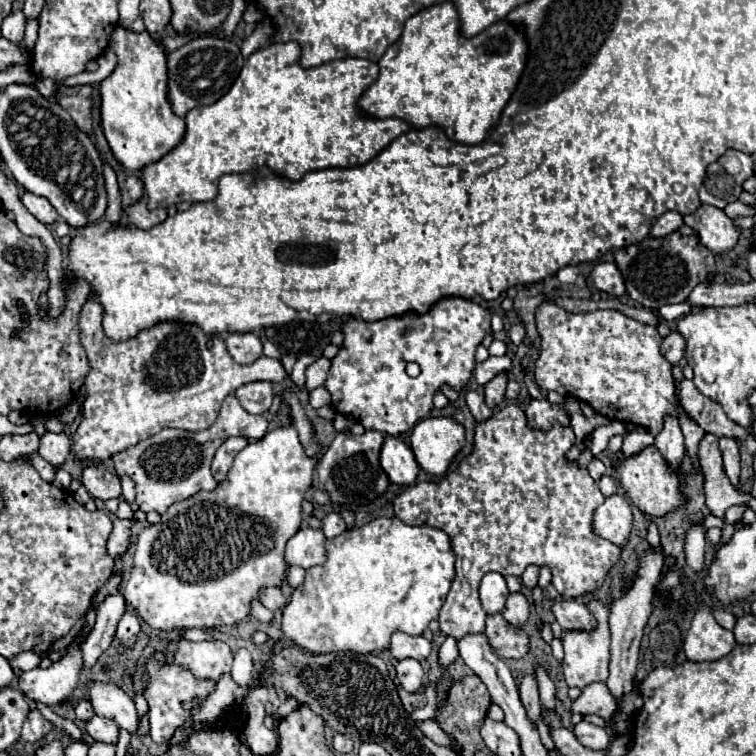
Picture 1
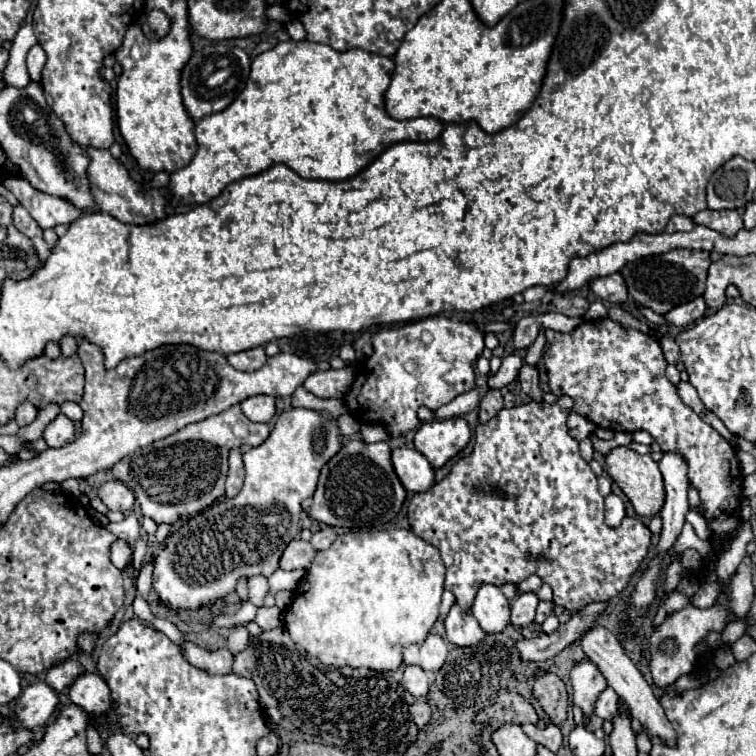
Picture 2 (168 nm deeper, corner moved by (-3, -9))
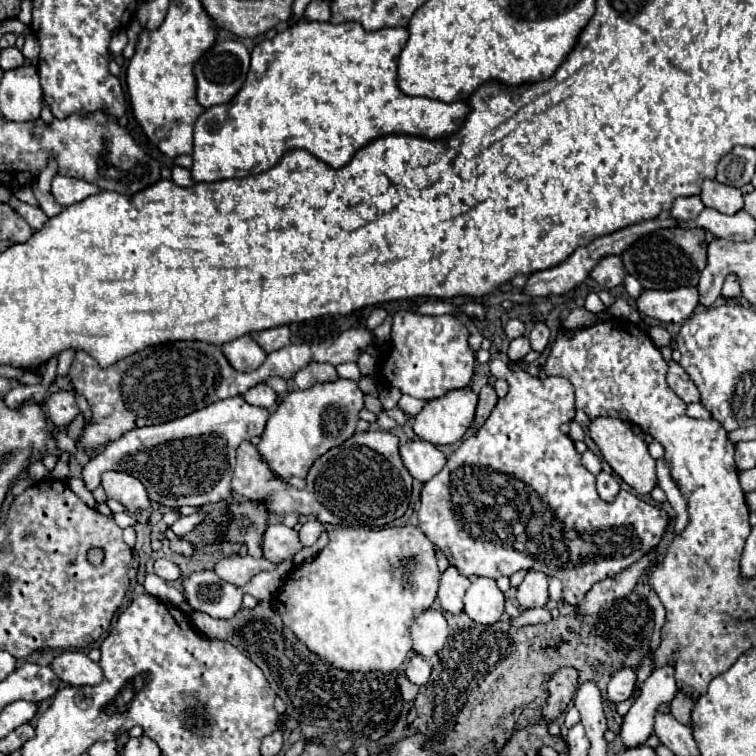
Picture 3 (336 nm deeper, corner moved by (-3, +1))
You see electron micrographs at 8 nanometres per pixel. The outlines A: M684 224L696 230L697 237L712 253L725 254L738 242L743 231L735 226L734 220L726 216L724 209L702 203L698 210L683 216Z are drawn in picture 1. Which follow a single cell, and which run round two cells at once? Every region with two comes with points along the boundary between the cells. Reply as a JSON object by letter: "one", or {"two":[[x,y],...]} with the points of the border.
{"A":"one"}

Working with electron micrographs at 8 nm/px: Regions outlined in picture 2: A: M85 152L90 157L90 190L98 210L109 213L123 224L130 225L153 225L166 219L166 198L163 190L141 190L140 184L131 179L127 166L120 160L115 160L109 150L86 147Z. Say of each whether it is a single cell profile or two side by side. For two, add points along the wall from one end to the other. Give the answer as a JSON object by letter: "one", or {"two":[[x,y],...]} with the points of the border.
{"A":"one"}

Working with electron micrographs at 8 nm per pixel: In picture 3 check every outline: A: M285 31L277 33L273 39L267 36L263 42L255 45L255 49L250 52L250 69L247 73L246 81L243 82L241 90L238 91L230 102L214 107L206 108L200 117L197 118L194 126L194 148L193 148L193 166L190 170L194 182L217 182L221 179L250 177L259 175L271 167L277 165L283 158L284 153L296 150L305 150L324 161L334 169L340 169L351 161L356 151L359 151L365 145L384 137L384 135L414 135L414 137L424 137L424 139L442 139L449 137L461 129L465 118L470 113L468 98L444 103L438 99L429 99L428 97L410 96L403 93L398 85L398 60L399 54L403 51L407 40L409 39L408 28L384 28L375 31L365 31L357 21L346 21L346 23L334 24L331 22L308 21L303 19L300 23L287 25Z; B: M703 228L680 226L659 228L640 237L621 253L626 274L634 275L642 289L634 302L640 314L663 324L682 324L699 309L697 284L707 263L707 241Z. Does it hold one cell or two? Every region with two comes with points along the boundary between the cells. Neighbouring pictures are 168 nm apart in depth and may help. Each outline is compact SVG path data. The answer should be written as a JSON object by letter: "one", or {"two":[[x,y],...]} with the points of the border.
{"A":"one","B":{"two":[[695,288],[689,286],[667,289],[644,289]]}}

